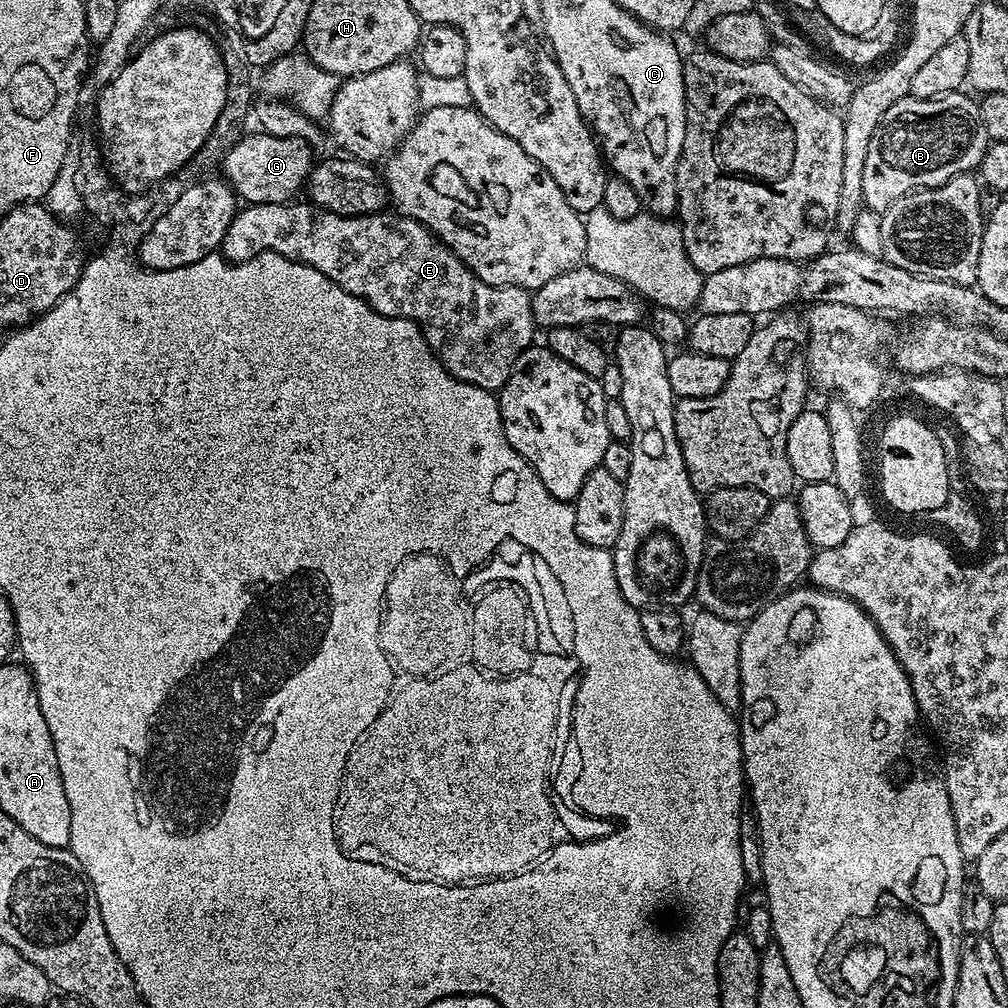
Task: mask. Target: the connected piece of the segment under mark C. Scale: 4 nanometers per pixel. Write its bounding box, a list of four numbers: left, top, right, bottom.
[593,35,688,218]

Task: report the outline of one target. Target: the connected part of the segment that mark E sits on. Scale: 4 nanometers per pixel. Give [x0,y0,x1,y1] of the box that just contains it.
[219,202,538,394]

